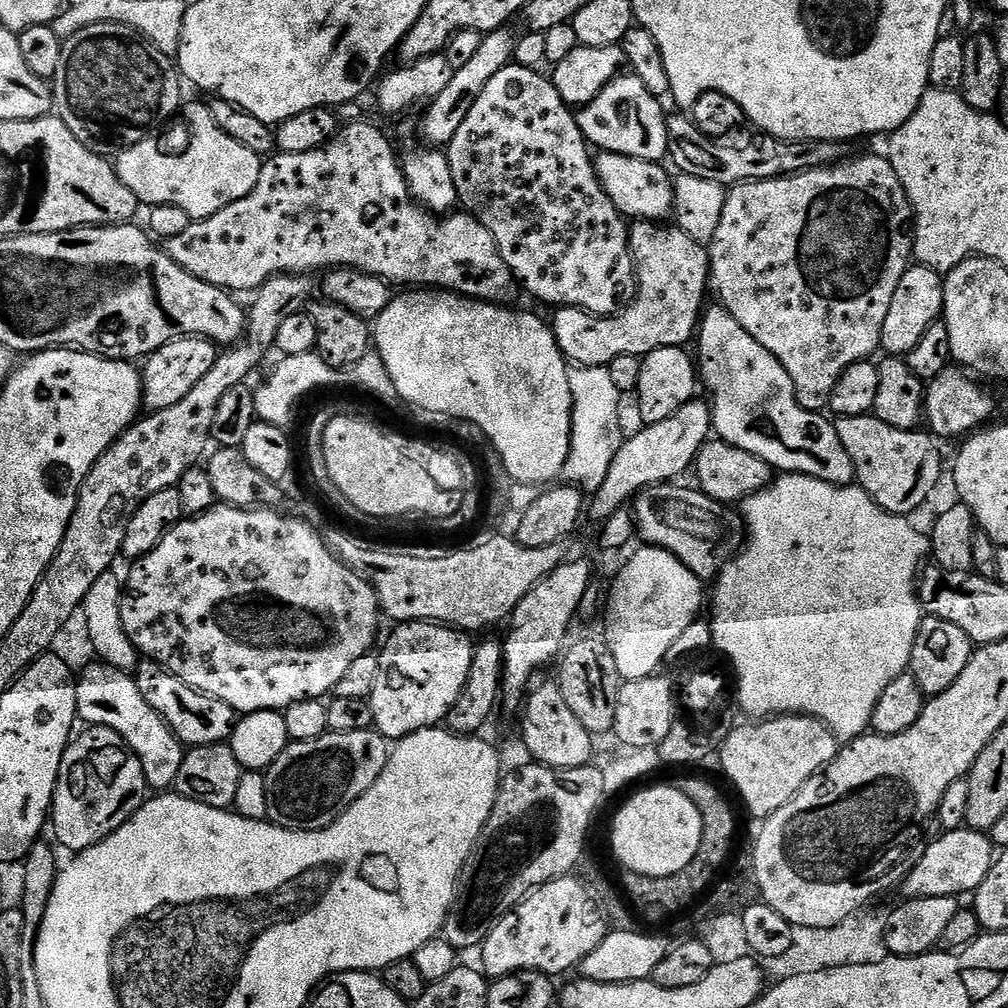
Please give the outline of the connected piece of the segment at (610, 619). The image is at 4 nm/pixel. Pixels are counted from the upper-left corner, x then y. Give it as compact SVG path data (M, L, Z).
M640 546L633 554L632 561L617 574L608 596L606 592L608 613L602 633L625 681L651 676L663 660L669 659L670 646L701 615L700 603L705 603L706 592L704 596L700 588L702 581L666 549Z

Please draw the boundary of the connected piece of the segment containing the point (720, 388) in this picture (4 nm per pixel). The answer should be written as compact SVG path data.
M723 306L715 307L703 313L698 329L698 376L703 387L708 387L715 435L762 458L781 473L851 485L856 480L854 462L838 438L835 423L828 421L827 415L802 407L782 362L750 338Z

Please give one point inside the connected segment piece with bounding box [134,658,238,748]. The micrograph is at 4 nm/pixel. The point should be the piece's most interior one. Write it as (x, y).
(195, 718)

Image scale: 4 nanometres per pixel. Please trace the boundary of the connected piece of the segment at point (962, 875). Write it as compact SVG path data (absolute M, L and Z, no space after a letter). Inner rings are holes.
M967 827L959 828L953 832L944 832L940 837L920 852L920 860L917 864L912 865L910 871L903 877L904 880L904 896L917 900L925 896L926 898L942 898L943 896L963 897L963 892L968 894L975 893L978 886L982 886L982 882L986 882L986 874L990 874L992 869L992 861L998 855L997 849L992 843L991 835L975 830L969 830Z

